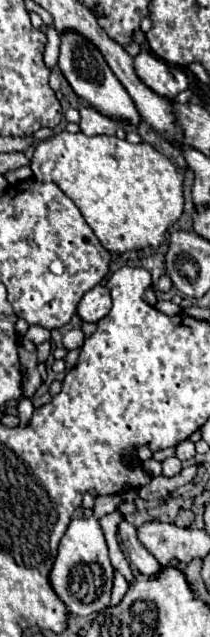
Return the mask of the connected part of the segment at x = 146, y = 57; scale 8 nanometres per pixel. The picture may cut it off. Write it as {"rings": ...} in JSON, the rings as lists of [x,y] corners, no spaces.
{"rings":[[[148,51],[134,57],[134,67],[138,77],[162,97],[174,99],[180,91],[188,89],[188,77],[180,67],[170,65]]]}

